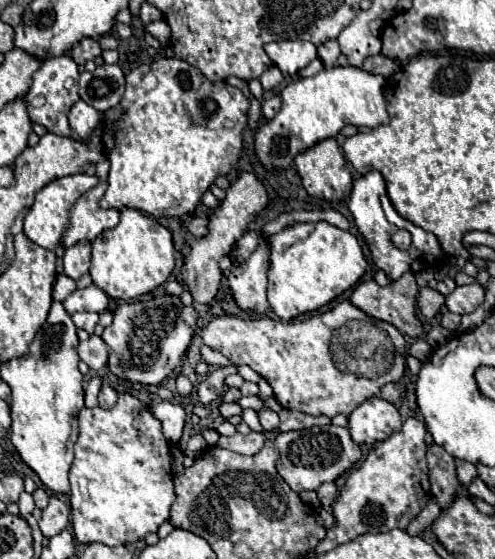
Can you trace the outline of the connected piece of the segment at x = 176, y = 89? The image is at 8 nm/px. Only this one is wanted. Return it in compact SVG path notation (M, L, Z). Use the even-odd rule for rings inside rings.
M160 58L152 64L140 64L126 76L126 92L116 110L104 114L108 130L114 136L114 148L108 152L112 168L108 174L108 186L100 200L100 208L134 208L154 218L172 218L194 212L202 194L220 176L228 174L238 162L242 150L242 132L246 126L250 102L242 92L228 82L210 82L200 70L178 58ZM150 72L158 78L156 88L142 88L142 76Z

